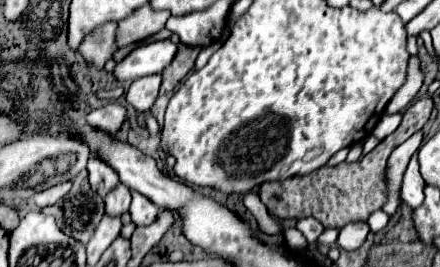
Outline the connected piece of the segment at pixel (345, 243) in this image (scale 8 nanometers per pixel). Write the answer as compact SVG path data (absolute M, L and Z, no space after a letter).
M351 223L351 225L345 225L339 233L339 239L337 239L337 247L341 249L347 249L347 251L353 251L353 249L359 249L367 235L369 235L369 225L367 223Z

